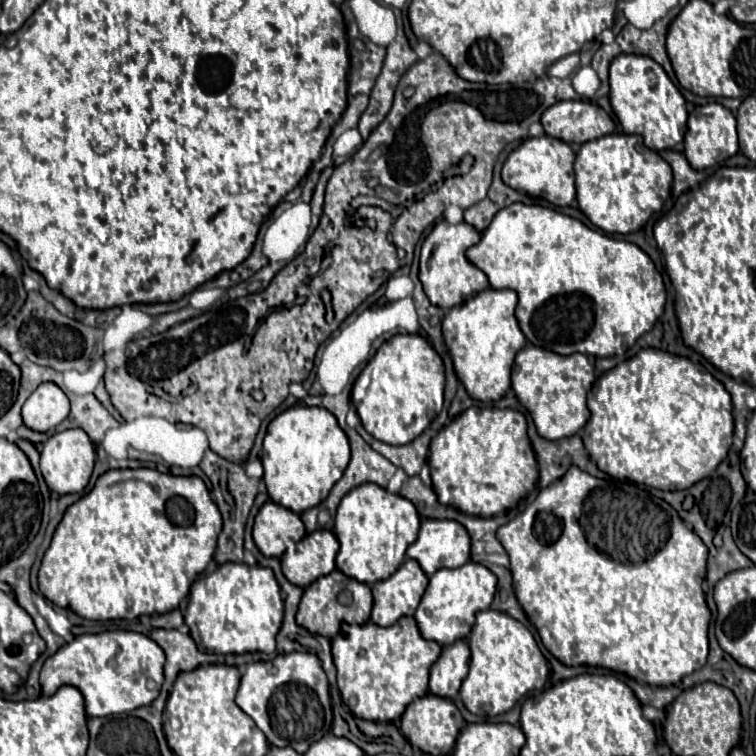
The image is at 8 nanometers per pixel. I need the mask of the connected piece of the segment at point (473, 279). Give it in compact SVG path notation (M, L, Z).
M446 219L436 223L430 235L422 243L422 255L420 255L420 281L424 285L424 291L428 299L438 305L440 309L450 309L454 305L460 305L462 301L474 297L476 293L490 287L488 277L484 271L480 271L474 263L468 261L466 249L476 245L480 241L482 233L474 229L472 225L462 223L448 223Z

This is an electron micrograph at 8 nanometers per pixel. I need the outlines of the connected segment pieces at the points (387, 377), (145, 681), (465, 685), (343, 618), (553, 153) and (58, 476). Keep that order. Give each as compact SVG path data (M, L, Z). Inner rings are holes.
M394 335L380 345L352 387L352 401L364 429L388 445L404 445L418 437L442 411L444 363L422 335Z
M120 629L84 633L44 661L40 685L44 695L54 695L62 685L74 685L86 699L86 713L90 717L106 717L152 703L158 697L164 681L162 665L162 647L142 633Z
M492 609L476 613L476 625L468 635L468 645L472 651L470 671L462 681L460 699L470 713L480 715L480 709L490 711L492 715L506 713L528 691L542 689L548 679L548 663L532 633L506 613Z
M334 569L332 573L316 579L314 583L310 583L306 589L304 589L304 595L302 595L302 601L300 601L300 609L296 613L296 621L298 625L306 627L310 633L316 633L316 635L324 635L328 639L332 639L334 635L340 633L340 625L342 623L366 623L370 619L370 611L372 611L372 593L370 593L370 587L366 583L360 583L348 575L344 575L342 571ZM340 593L350 593L352 595L352 603L344 605L338 601L338 595Z
M548 135L530 137L508 155L502 167L502 181L516 191L528 193L530 197L544 199L556 207L566 207L576 197L572 165L574 165L574 151L568 143Z
M66 429L62 433L52 435L44 443L44 449L40 453L40 471L42 471L46 485L54 493L58 495L80 493L90 481L94 459L96 459L96 451L94 451L94 443L90 441L90 437L82 429Z

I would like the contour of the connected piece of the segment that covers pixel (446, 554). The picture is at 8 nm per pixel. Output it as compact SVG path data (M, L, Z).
M422 519L418 539L408 545L406 555L416 559L426 575L442 567L454 569L470 561L470 535L458 521Z

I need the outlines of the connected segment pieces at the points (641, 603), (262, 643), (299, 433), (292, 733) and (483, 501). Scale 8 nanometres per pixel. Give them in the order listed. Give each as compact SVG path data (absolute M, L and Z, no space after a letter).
M572 465L566 475L544 487L538 497L522 511L518 513L510 523L502 525L498 529L498 539L504 545L508 557L510 557L510 571L514 577L514 589L516 597L526 611L530 623L536 627L542 645L564 665L576 667L576 665L596 665L610 671L624 673L636 681L644 681L646 685L656 687L670 687L676 685L684 675L690 675L692 671L700 669L706 663L708 657L708 623L712 617L704 591L702 581L706 577L706 557L708 549L702 543L702 539L684 525L684 521L678 517L676 509L670 507L666 501L654 497L650 491L646 491L642 485L636 485L632 481L602 481L598 477L592 477L584 473L580 467Z
M222 563L210 575L200 575L190 589L188 607L184 611L186 625L190 627L190 635L194 637L198 649L208 653L252 653L252 651L274 651L274 637L282 625L284 601L280 585L270 573L270 569L260 565L246 565L246 563Z
M294 405L274 417L262 445L264 483L274 503L302 513L326 499L332 485L350 463L350 443L338 419L328 409Z
M282 653L272 661L248 665L240 681L236 705L254 719L256 727L272 745L292 747L300 755L332 729L328 679L322 669L322 661L318 661L314 653Z
M468 407L432 439L428 465L432 473L432 485L438 493L440 503L454 505L460 511L476 517L492 517L498 511L508 509L518 499L526 497L538 481L538 465L528 439L528 421L516 409Z

